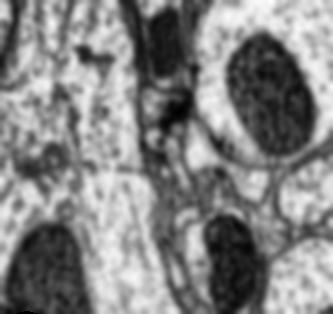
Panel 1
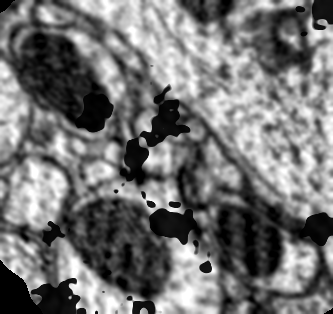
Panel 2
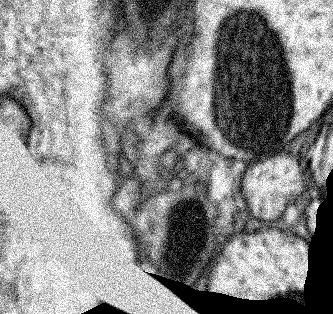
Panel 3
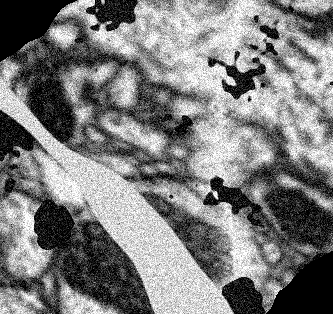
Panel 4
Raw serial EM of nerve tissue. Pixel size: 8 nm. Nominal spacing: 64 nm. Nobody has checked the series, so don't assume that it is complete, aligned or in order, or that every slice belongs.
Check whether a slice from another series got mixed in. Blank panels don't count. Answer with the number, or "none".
none

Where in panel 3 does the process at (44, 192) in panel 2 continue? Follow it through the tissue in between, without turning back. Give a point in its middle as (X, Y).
(267, 188)

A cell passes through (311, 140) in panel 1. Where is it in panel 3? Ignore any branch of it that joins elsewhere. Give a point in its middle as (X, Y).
(269, 42)

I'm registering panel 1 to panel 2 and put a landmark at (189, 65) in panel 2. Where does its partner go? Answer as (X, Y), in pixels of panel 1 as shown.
(116, 203)

